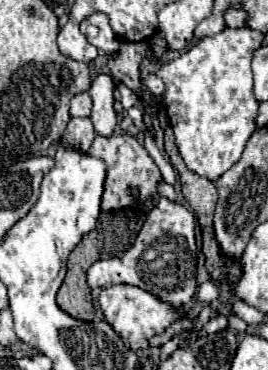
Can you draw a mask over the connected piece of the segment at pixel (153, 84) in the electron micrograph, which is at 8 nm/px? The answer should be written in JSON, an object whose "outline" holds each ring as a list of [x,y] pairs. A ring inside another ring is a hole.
{"outline":[[[149,74],[149,76],[145,78],[145,82],[143,82],[143,84],[147,86],[147,90],[149,90],[153,96],[163,96],[163,92],[165,92],[163,82],[161,82],[155,74]]]}

